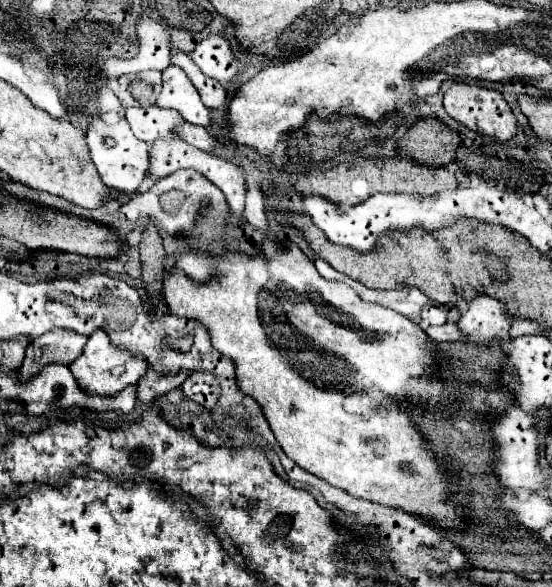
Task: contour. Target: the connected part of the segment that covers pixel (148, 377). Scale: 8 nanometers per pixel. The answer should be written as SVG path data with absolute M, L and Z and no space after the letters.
M148 369L148 373L136 383L136 399L140 403L152 403L156 397L166 395L168 391L180 387L188 373L176 373L176 375L160 375Z

